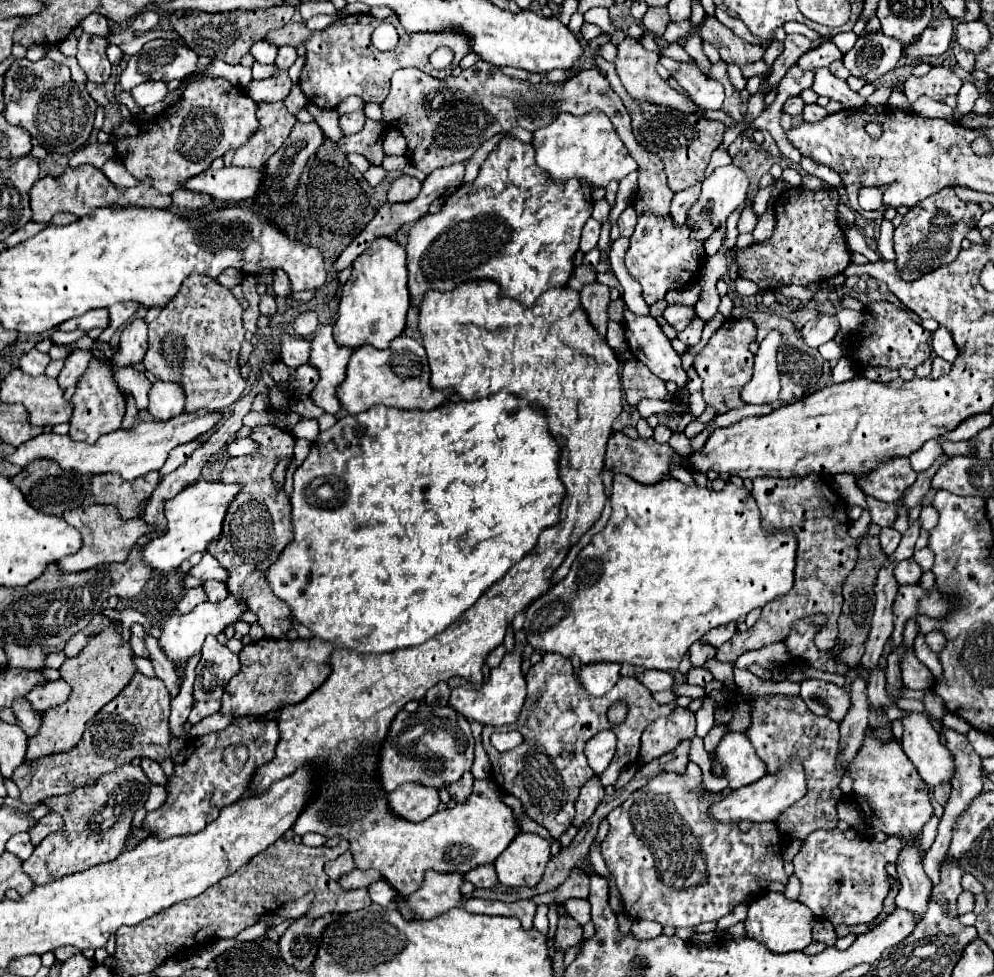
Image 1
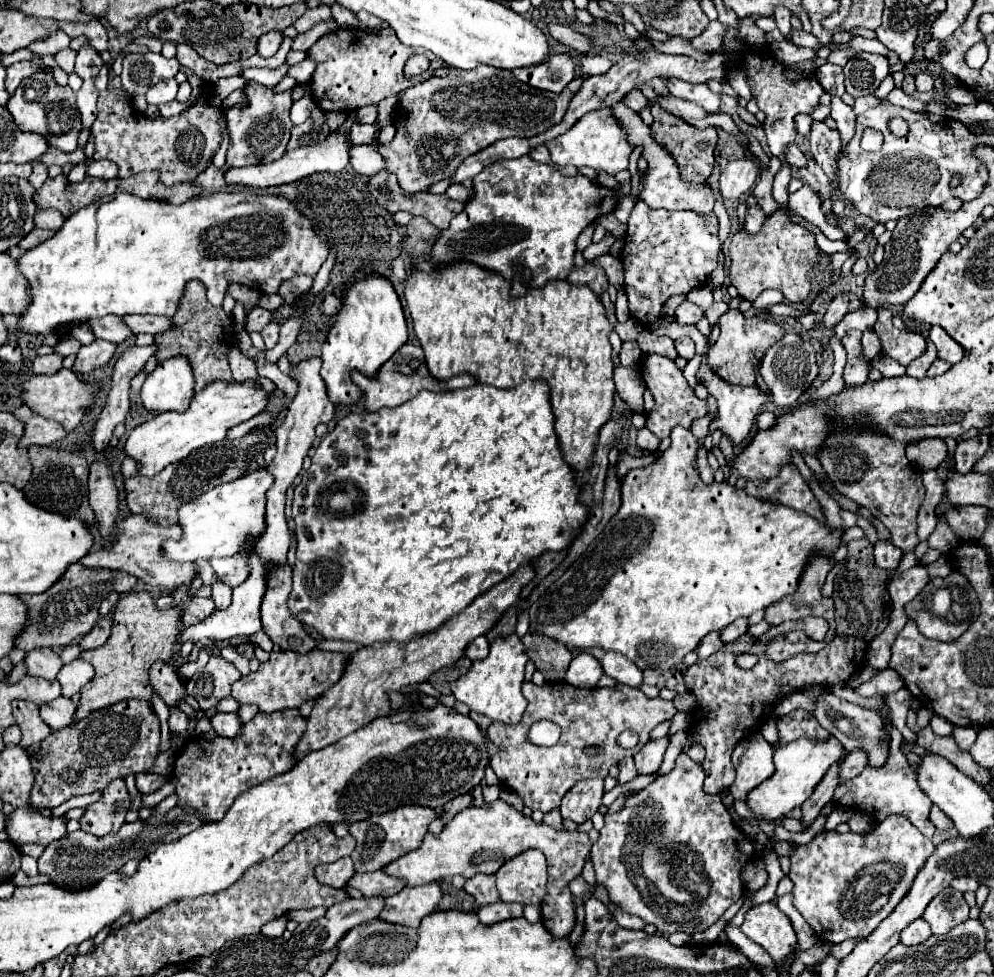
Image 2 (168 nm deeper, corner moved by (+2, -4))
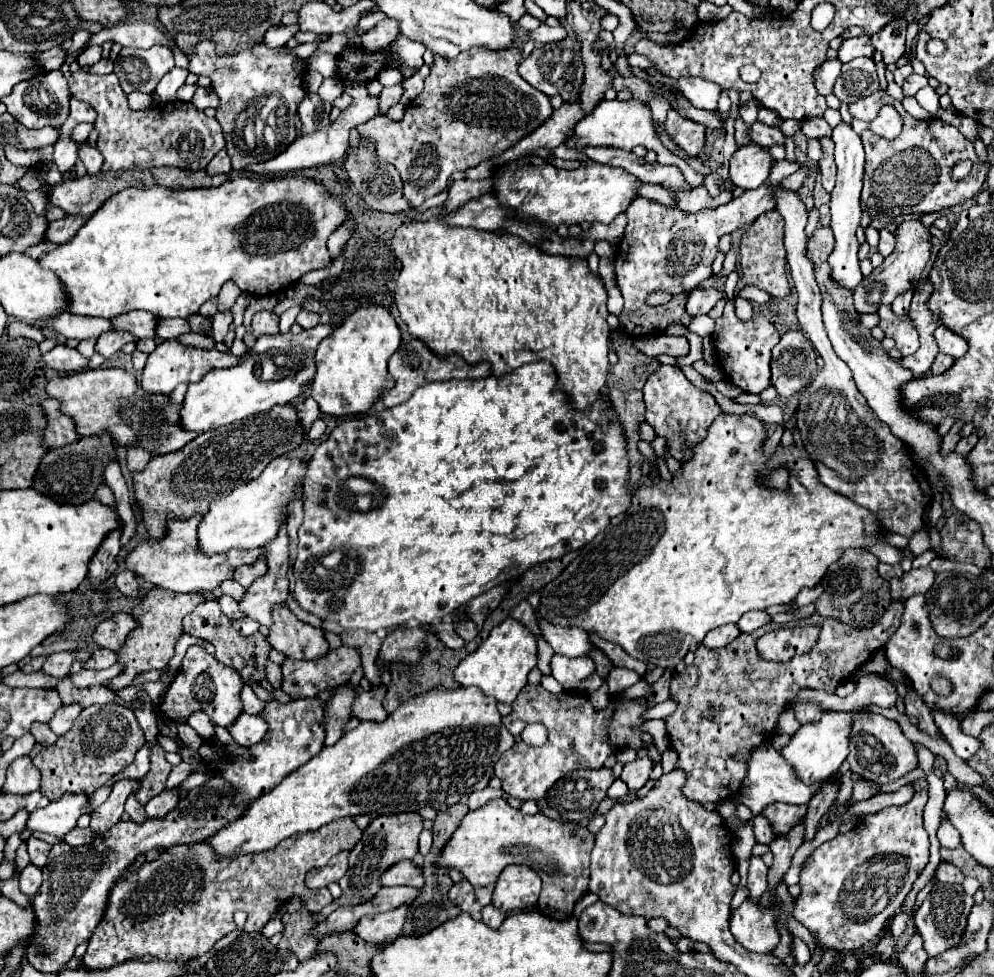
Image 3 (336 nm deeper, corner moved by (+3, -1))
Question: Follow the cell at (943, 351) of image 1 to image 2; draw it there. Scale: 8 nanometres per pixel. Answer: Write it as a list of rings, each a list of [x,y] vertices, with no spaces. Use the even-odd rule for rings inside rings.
[[[937,325],[931,327],[929,337],[931,337],[931,341],[935,343],[935,347],[937,347],[937,351],[939,351],[939,357],[941,357],[943,361],[959,363],[959,361],[963,359],[963,355],[965,355],[963,347],[961,347],[957,341],[953,341],[941,327],[937,327]]]

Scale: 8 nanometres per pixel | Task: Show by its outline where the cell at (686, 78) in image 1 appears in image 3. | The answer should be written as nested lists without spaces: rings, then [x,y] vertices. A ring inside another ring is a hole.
[[[678,78],[676,86],[696,108],[702,110],[716,110],[720,98],[720,86],[712,82],[704,82],[702,78]]]

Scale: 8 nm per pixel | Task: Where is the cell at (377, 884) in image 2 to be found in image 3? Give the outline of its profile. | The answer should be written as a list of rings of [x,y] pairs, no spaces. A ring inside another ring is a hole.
[[[402,860],[390,866],[380,876],[380,884],[382,886],[414,886],[420,890],[424,886],[424,878],[422,878],[422,870],[412,860]]]

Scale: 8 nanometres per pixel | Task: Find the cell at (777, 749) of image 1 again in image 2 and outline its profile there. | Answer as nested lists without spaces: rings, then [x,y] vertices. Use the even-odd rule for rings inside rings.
[[[797,709],[785,717],[779,719],[777,723],[781,743],[795,741],[799,737],[811,737],[811,739],[827,739],[829,733],[817,723],[817,719],[811,717],[811,713]]]

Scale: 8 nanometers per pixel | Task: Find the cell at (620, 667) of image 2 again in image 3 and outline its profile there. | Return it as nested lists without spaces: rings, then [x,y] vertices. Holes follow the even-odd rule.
[[[540,620],[540,628],[556,654],[576,658],[576,656],[588,656],[594,650],[594,644],[590,642],[590,636],[584,634],[584,630],[552,626],[550,622],[544,620]]]

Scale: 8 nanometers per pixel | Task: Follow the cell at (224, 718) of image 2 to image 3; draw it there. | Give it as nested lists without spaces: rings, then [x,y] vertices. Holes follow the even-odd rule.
[[[242,712],[230,726],[228,732],[230,736],[240,744],[240,746],[252,746],[256,742],[260,742],[266,734],[268,726],[260,716],[250,716],[246,712]]]

